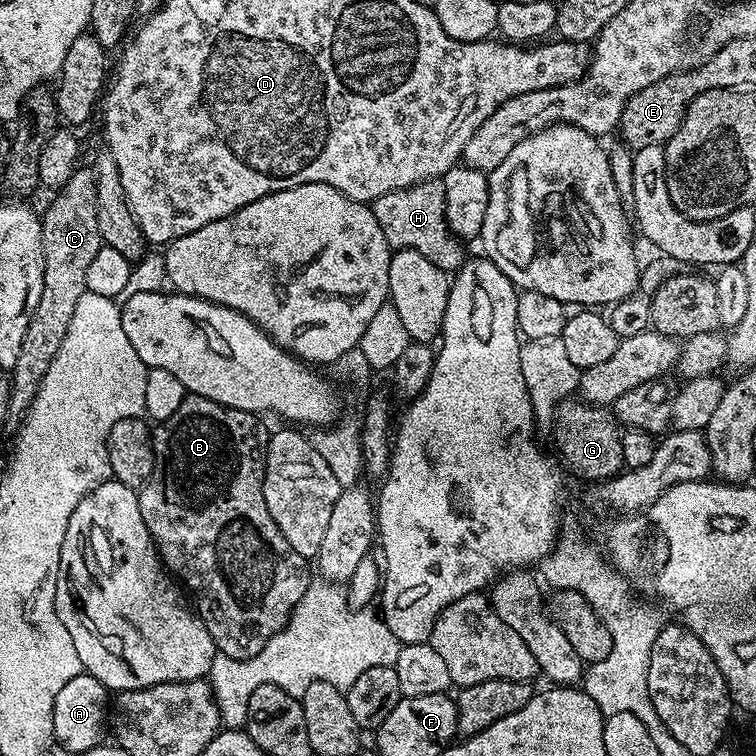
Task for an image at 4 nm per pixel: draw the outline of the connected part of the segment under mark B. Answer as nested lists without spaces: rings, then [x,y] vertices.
[[[185,395],[182,406],[155,425],[154,470],[138,492],[142,522],[146,522],[165,569],[196,595],[195,611],[210,630],[217,653],[235,660],[249,660],[259,654],[266,642],[286,627],[310,587],[309,561],[282,538],[278,522],[266,510],[264,463],[270,432],[260,420],[263,419],[257,413],[234,410],[210,402],[210,398]]]

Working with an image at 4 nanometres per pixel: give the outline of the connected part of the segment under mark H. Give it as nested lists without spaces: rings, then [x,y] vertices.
[[[424,180],[421,184],[411,184],[409,188],[382,194],[382,198],[371,201],[370,207],[374,218],[378,218],[378,226],[382,226],[382,234],[386,234],[389,248],[418,250],[418,254],[430,258],[434,266],[449,274],[455,273],[464,263],[465,245],[460,237],[452,234],[448,223],[444,221],[446,198],[444,185],[440,180]]]

